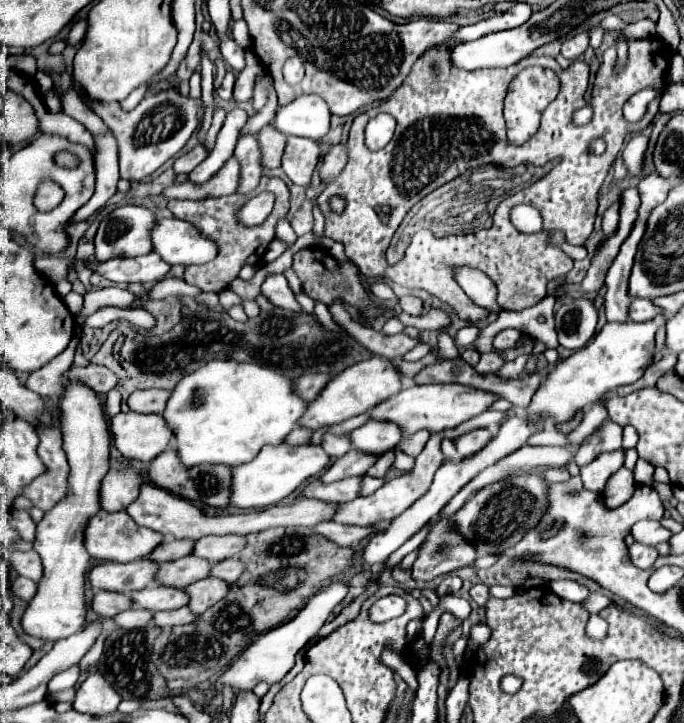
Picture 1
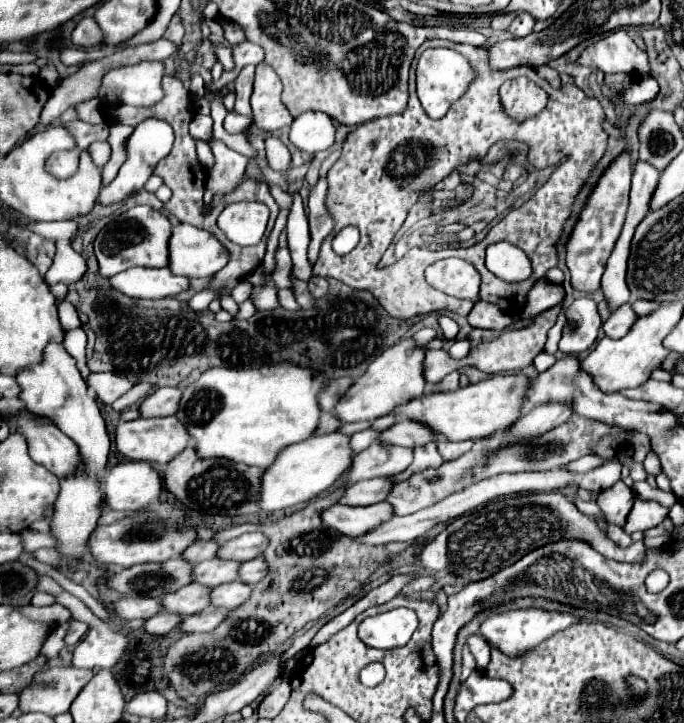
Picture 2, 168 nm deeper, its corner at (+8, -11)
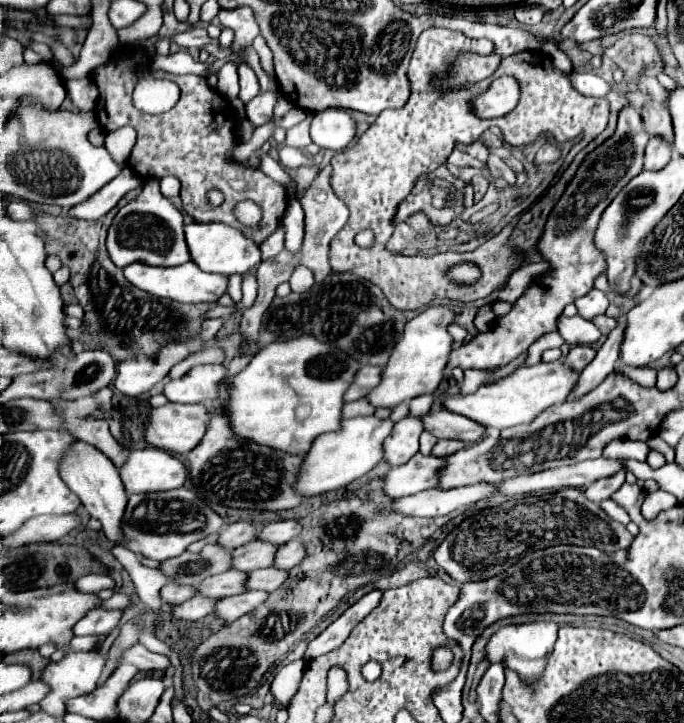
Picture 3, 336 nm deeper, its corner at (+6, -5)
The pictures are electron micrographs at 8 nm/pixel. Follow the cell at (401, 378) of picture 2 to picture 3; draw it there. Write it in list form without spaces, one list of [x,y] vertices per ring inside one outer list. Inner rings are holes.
[[[443,305],[429,307],[427,311],[419,313],[415,319],[411,319],[405,325],[403,337],[397,341],[395,349],[391,351],[387,365],[383,367],[381,383],[375,389],[371,389],[371,393],[367,393],[367,397],[365,397],[367,403],[371,403],[373,407],[393,409],[399,403],[409,401],[417,395],[433,393],[443,379],[443,369],[447,365],[447,355],[451,351],[453,339],[447,333],[447,325],[451,325],[451,323],[453,323],[453,313]]]

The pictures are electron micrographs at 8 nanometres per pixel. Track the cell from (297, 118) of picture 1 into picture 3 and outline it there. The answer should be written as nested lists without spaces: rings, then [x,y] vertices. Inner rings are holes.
[[[325,109],[313,115],[309,135],[321,149],[343,151],[355,137],[355,123],[343,109]]]

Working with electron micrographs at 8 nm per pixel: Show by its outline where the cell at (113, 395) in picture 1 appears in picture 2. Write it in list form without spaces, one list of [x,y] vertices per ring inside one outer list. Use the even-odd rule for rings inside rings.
[[[143,382],[138,383],[133,388],[131,388],[125,395],[117,399],[112,407],[118,412],[122,412],[131,405],[137,403],[137,401],[143,399],[146,394],[149,395],[153,392],[153,386],[149,383]]]

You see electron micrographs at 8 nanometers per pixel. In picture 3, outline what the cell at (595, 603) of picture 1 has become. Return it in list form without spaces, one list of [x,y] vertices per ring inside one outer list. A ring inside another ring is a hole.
[[[529,621],[529,623],[519,623],[519,625],[503,625],[499,627],[497,633],[493,633],[487,641],[487,659],[491,663],[501,663],[505,661],[507,667],[511,667],[513,671],[517,671],[523,679],[535,679],[545,663],[547,663],[547,657],[551,655],[553,651],[553,645],[555,645],[555,639],[557,639],[557,623],[553,621]]]

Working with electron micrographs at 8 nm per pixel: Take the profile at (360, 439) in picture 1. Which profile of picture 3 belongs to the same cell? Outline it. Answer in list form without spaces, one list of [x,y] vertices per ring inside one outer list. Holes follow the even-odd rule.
[[[445,409],[429,411],[427,415],[423,415],[423,429],[437,439],[459,439],[467,441],[467,445],[479,441],[485,433],[485,427],[481,427],[479,423]]]

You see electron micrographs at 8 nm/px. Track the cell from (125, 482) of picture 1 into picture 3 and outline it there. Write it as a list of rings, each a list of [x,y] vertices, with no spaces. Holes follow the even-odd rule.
[[[155,447],[131,451],[127,461],[119,467],[119,477],[127,495],[177,489],[187,481],[187,475],[181,461]]]

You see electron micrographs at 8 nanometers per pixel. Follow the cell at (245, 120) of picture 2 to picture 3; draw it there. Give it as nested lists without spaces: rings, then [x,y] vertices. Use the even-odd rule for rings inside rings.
[[[259,93],[255,99],[251,99],[245,105],[245,117],[253,123],[253,125],[263,125],[271,119],[273,115],[273,107],[275,107],[275,99],[277,93]]]

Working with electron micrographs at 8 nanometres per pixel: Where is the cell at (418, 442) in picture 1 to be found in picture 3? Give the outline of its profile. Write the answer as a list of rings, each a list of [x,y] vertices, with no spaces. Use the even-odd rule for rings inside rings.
[[[405,417],[395,423],[391,435],[383,441],[383,461],[397,467],[407,463],[419,451],[419,435],[423,425],[419,417]]]

